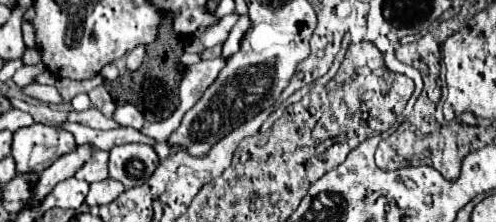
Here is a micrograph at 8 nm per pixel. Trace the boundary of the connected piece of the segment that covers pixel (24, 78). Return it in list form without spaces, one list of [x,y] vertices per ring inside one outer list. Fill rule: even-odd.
[[[43,62],[38,63],[37,65],[28,66],[24,65],[18,69],[18,85],[24,87],[31,82],[39,74],[47,70]]]

